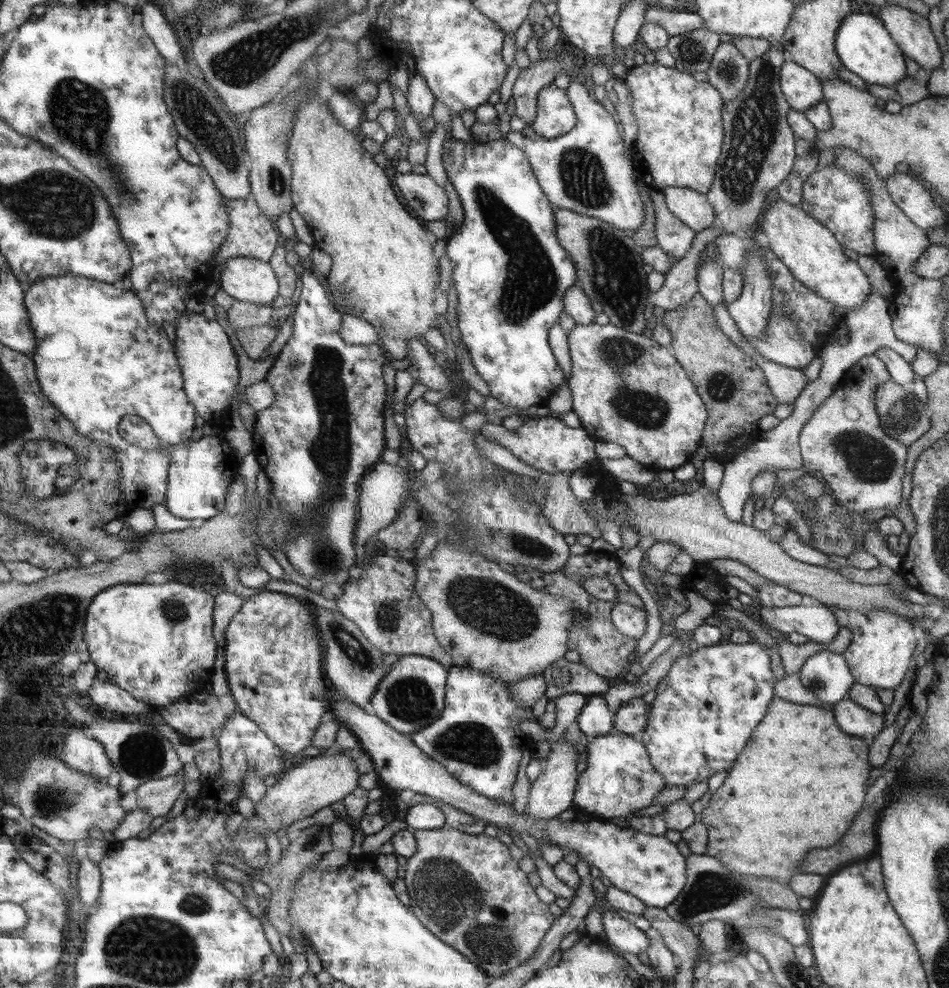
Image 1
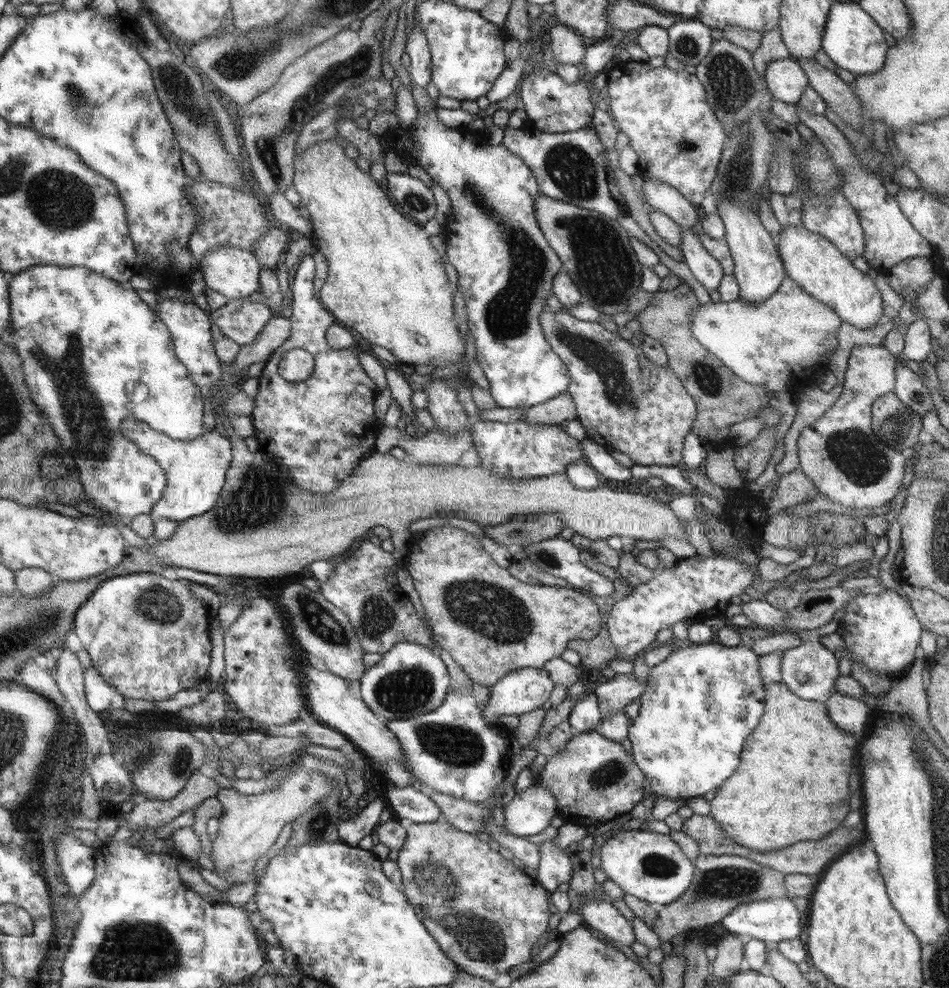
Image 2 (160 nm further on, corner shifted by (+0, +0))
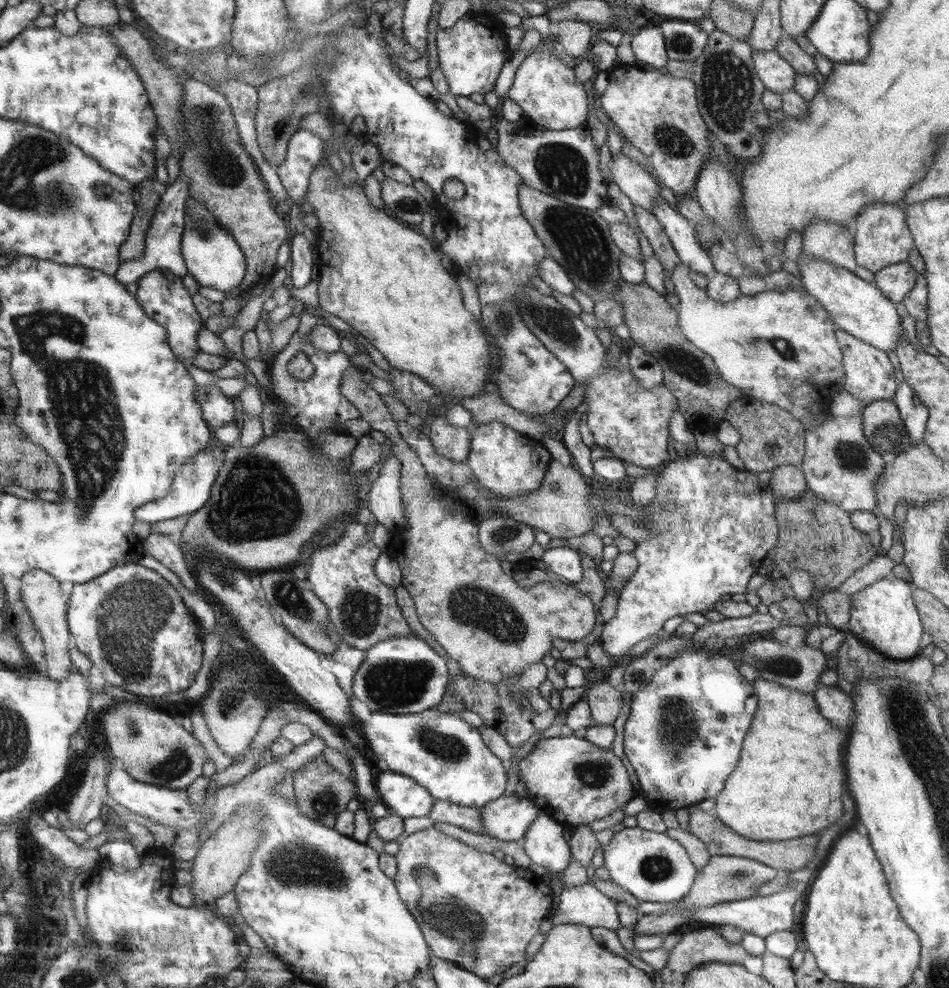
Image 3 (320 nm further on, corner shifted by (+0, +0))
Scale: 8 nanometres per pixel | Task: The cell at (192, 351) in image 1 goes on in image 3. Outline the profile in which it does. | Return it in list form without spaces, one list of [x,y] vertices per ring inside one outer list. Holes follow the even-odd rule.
[[[159,268],[152,272],[147,272],[138,280],[138,290],[136,294],[137,302],[154,322],[161,323],[169,332],[168,343],[182,358],[192,358],[201,352],[197,340],[198,332],[202,330],[204,322],[200,320],[199,312],[192,302],[192,295],[182,284],[182,278],[174,274],[168,268]]]

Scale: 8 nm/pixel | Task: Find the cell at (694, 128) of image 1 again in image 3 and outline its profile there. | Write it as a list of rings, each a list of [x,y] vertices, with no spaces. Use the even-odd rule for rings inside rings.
[[[618,65],[608,72],[609,85],[600,96],[600,108],[614,121],[614,126],[621,137],[636,146],[646,155],[649,166],[652,166],[658,180],[671,189],[676,197],[690,198],[695,194],[698,173],[708,158],[708,134],[706,120],[700,113],[700,97],[697,87],[690,78],[676,78],[659,71],[647,72],[636,65]]]

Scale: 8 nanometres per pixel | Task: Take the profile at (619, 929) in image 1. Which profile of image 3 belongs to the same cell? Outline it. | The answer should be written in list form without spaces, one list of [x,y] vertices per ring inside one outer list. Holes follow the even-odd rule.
[[[592,883],[564,886],[558,903],[559,910],[550,918],[554,925],[602,926],[615,931],[621,924],[616,912],[617,903]]]

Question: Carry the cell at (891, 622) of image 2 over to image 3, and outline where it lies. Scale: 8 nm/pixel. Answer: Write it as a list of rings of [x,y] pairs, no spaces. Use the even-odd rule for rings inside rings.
[[[893,575],[856,591],[850,600],[848,632],[886,659],[906,660],[921,652],[923,622],[912,598],[913,587]]]

